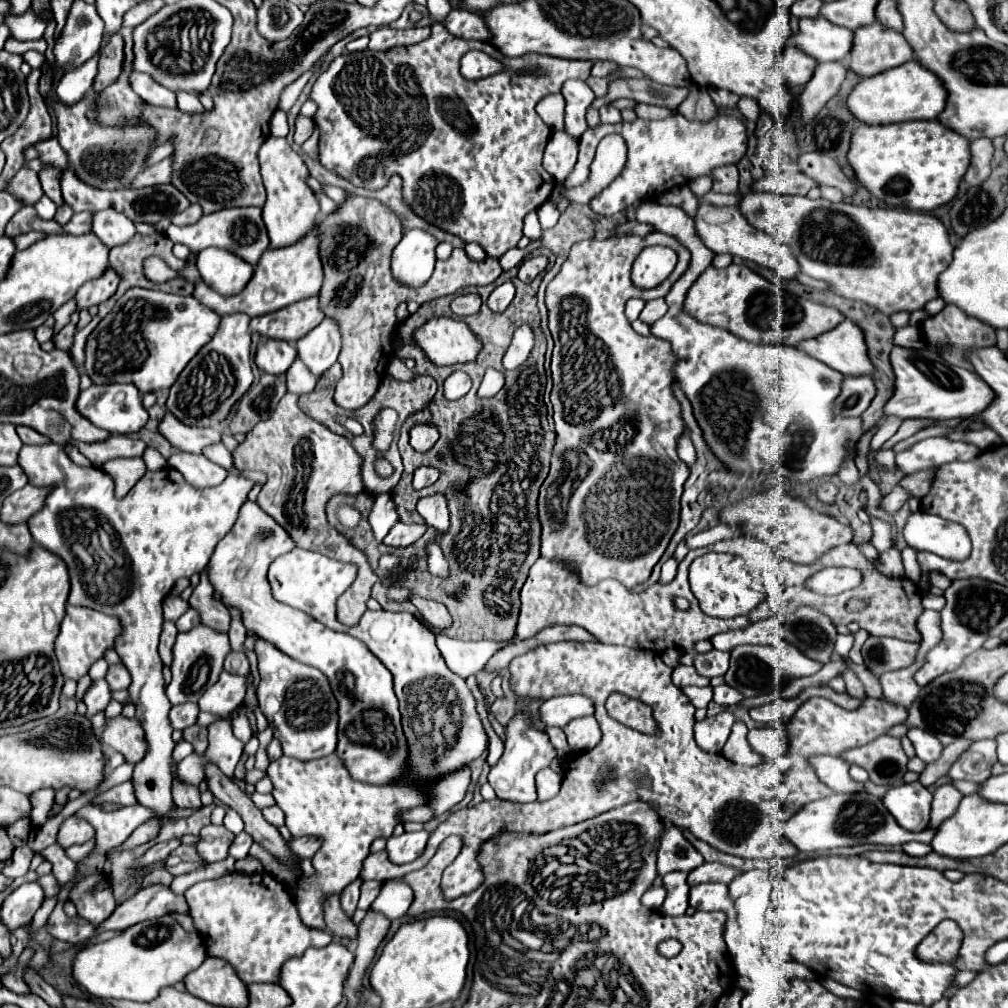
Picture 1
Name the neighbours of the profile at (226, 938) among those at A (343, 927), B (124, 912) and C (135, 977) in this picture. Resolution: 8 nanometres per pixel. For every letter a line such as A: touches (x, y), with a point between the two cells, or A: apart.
A: touches (331, 933)
B: touches (187, 904)
C: touches (204, 942)

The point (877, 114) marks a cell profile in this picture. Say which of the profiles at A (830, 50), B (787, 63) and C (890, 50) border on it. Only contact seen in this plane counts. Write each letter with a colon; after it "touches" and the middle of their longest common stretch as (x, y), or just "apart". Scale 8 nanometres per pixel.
A: apart
B: apart
C: touches (890, 68)

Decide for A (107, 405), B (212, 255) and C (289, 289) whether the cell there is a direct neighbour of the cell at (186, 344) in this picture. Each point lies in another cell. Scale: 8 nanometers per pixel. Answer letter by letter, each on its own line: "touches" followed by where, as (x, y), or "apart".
A: touches (120, 383)
B: apart
C: touches (205, 305)

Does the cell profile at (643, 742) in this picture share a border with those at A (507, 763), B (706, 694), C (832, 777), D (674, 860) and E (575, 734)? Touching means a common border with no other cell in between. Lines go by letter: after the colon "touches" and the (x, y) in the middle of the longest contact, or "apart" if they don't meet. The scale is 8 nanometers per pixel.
A: touches (514, 801)
B: touches (689, 699)
C: touches (816, 771)
D: touches (674, 824)
E: touches (597, 742)

